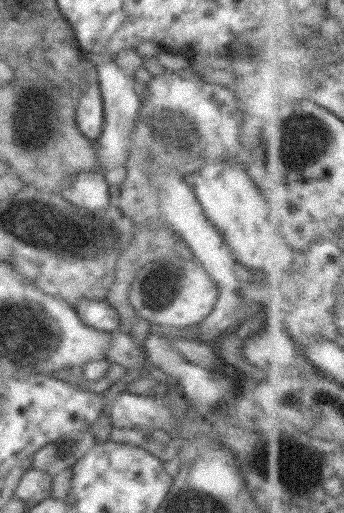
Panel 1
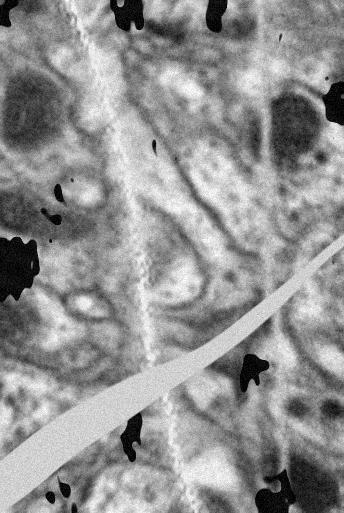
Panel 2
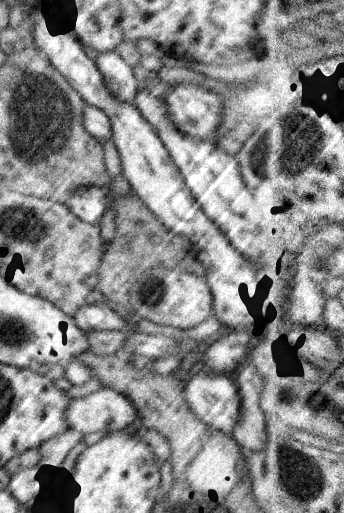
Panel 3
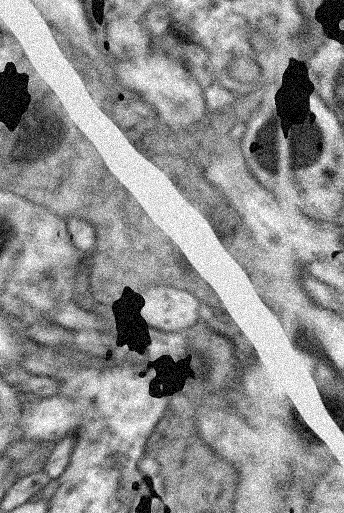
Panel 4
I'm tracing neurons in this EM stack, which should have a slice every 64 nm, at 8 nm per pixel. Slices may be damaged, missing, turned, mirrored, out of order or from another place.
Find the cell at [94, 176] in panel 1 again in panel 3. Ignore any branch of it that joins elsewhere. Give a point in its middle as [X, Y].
[89, 203]

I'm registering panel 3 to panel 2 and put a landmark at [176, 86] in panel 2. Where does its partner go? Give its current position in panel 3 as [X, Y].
[187, 106]

